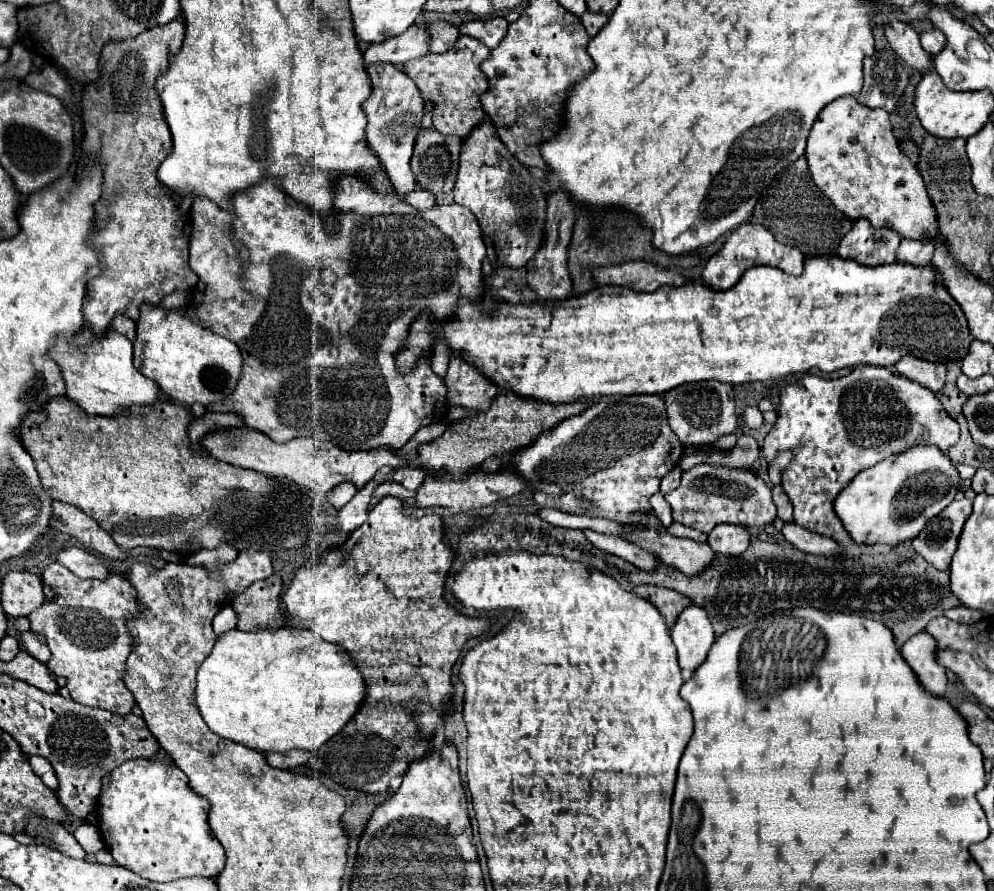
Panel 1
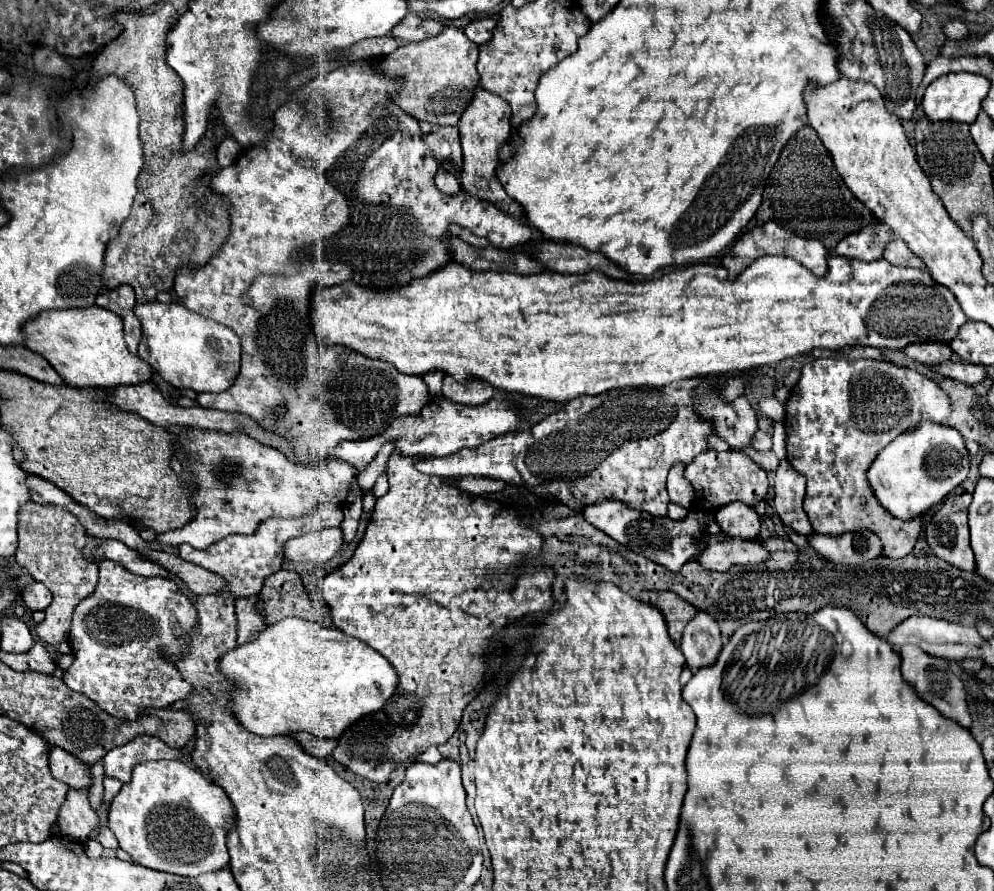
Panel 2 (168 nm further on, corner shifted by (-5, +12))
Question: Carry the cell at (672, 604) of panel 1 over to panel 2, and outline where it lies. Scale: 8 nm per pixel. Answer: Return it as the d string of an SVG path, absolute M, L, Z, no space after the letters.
M643 590L639 594L639 600L657 606L663 612L663 616L667 620L669 634L671 634L673 642L679 644L683 628L687 626L689 618L693 618L693 614L695 614L693 604L679 598L677 594L673 594L669 590Z

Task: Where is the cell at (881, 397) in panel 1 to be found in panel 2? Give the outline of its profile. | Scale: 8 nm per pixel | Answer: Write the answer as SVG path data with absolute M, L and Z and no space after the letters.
M813 360L803 366L801 380L791 390L785 404L785 430L787 430L787 460L789 464L807 478L805 512L817 534L839 536L843 532L855 532L867 528L881 538L887 558L903 558L913 550L915 540L921 534L923 518L913 518L909 522L897 522L889 518L881 506L877 506L869 482L865 478L867 468L875 460L881 448L893 442L899 434L915 428L919 422L929 420L937 424L947 424L953 410L953 400L927 376L911 368L901 368L885 360Z

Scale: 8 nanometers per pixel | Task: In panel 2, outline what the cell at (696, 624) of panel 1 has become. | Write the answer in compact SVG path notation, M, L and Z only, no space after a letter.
M697 610L695 618L683 630L681 650L685 654L685 664L693 672L703 666L709 666L715 662L721 648L723 642L717 622L705 610Z

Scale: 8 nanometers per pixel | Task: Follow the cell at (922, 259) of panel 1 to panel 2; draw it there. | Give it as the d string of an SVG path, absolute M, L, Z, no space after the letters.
M901 238L893 240L893 242L885 248L883 258L889 260L891 264L895 264L895 266L913 266L913 268L925 270L925 264L909 250L909 246L907 246Z

